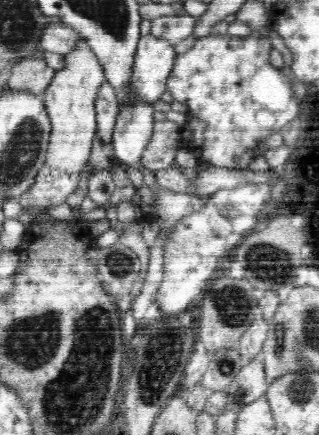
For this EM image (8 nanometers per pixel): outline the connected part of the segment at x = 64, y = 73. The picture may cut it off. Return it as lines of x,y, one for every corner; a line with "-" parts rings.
81,37
75,48
64,55
64,59
65,66
56,71
50,85
41,95
46,112
49,113
52,134
45,165
32,187
19,197
23,213
29,213
29,208
33,206
46,211
50,205
66,202
67,196
77,190
81,172
89,162
95,136
99,136
104,145
112,143
119,103
113,88
106,84
101,65
94,60
87,39

